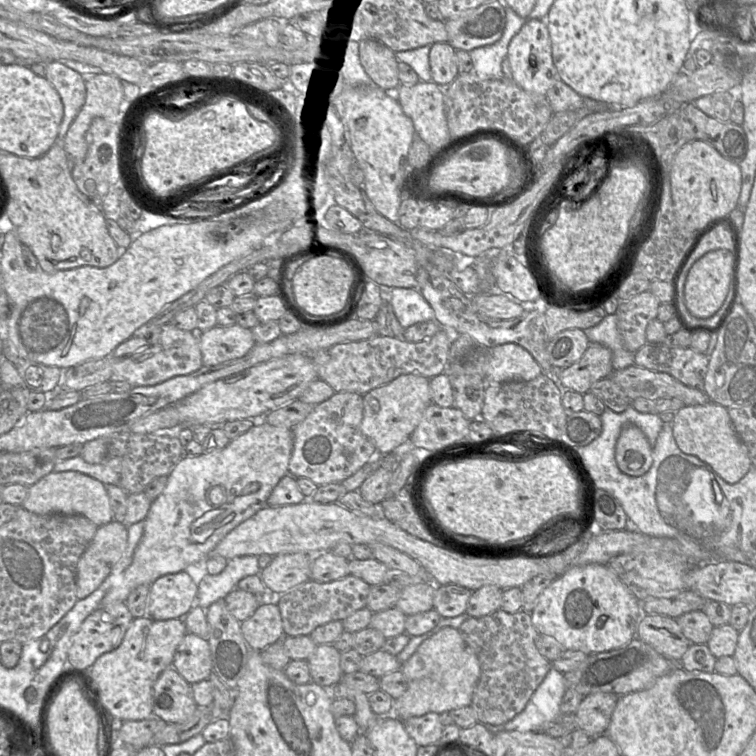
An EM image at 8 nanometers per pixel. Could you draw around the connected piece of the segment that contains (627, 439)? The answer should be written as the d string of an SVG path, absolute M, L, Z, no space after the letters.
M625 425L615 447L618 468L626 475L639 477L653 464L653 448L645 434L635 425Z

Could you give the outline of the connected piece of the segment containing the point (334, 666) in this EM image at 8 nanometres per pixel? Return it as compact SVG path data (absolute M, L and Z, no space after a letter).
M332 644L318 645L314 653L307 659L311 682L323 687L337 684L344 673L340 666L341 652Z

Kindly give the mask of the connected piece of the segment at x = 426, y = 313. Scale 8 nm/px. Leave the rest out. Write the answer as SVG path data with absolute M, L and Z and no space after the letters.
M417 288L385 290L394 314L403 328L435 320L435 312Z

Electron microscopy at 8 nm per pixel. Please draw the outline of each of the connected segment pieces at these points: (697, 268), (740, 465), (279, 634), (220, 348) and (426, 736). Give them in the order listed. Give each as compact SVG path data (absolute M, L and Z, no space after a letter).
M716 249L693 264L684 286L684 302L691 315L711 319L720 309L728 292L731 261L728 249Z
M713 402L684 406L674 417L672 431L683 453L696 456L708 464L717 476L729 484L739 482L752 467L748 449L739 439L724 406Z
M261 604L254 614L241 623L242 634L251 650L262 651L283 639L284 628L277 604Z
M235 324L199 333L203 366L215 366L245 356L255 345L251 329Z
M430 712L422 716L410 717L404 727L418 747L437 744L442 737L444 724L441 715Z

